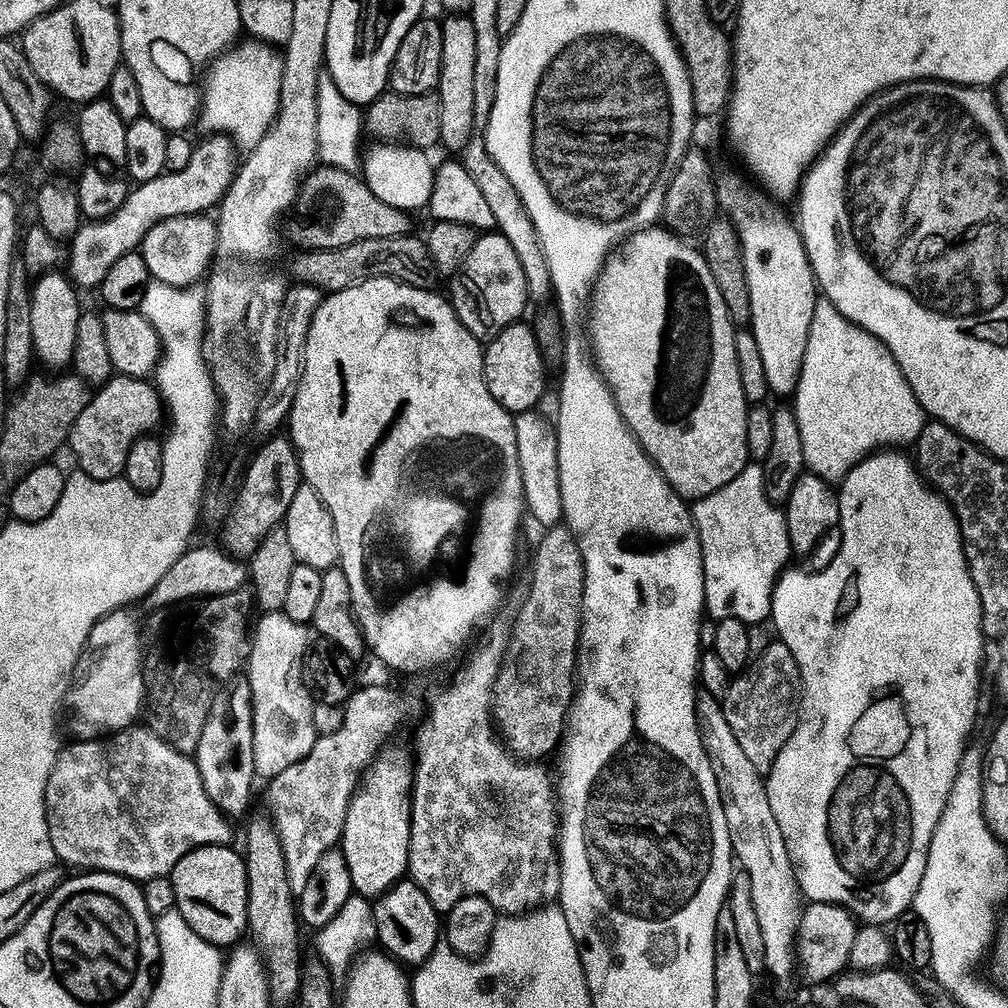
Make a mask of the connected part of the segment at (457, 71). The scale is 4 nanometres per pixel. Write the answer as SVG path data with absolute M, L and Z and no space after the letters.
M448 14L440 25L442 30L442 70L438 95L442 106L440 144L462 150L477 127L474 114L474 26L471 15Z

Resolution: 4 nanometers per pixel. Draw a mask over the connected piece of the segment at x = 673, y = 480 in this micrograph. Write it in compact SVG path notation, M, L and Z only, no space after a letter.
M664 226L640 228L632 233L613 251L600 268L596 283L592 285L590 303L586 309L586 340L590 345L590 355L600 375L603 376L626 426L634 434L634 438L642 446L642 450L654 463L656 469L663 474L666 482L686 502L695 502L706 498L706 494L714 494L714 490L722 490L730 478L738 478L738 474L749 464L750 457L746 446L746 414L750 407L748 399L742 394L742 382L738 379L738 358L734 354L736 332L732 320L726 310L726 302L722 302L722 294L718 294L718 285L714 282L714 274L710 274L710 266L706 266L706 258L699 247L691 248L687 239L677 236Z

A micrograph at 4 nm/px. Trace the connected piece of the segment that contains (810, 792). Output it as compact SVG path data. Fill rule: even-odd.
M877 450L855 464L845 474L844 479L839 481L840 522L838 533L840 532L840 545L837 546L832 561L821 572L803 572L800 568L792 568L793 566L785 567L777 576L776 583L772 585L772 615L770 617L771 627L778 633L779 640L788 647L790 654L794 654L794 658L798 662L802 685L802 711L794 734L788 737L788 740L782 746L782 750L775 753L773 760L776 761L773 762L772 769L767 769L766 772L770 810L774 810L774 818L778 818L778 830L782 830L782 838L786 842L788 857L792 863L796 880L800 884L801 893L806 894L809 901L821 900L831 904L840 904L848 909L853 916L863 921L864 924L879 924L881 926L895 921L897 917L909 911L911 902L916 897L918 886L922 882L922 874L926 870L926 858L930 850L932 831L938 826L940 815L946 806L946 798L954 786L954 778L960 769L960 759L964 756L964 749L969 743L968 735L971 734L972 727L976 724L976 707L980 704L980 663L984 660L984 644L986 645L986 637L982 630L982 606L978 598L978 590L974 586L974 578L970 578L970 570L964 557L964 543L960 537L960 527L956 521L956 516L952 513L951 506L944 501L943 496L920 475L915 463L909 457L907 460L900 452L903 451Z

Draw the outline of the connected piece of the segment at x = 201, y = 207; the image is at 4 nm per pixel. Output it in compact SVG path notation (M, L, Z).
M208 134L203 138L205 140L201 144L197 143L193 147L190 162L182 170L163 171L152 181L137 183L113 216L79 225L70 241L70 251L66 257L66 272L73 285L81 289L95 289L118 258L122 258L126 252L139 249L140 241L158 221L171 216L204 214L219 205L238 171L238 148L232 143L230 136Z

